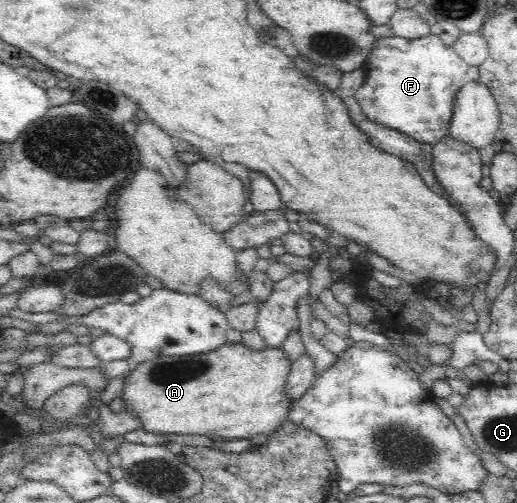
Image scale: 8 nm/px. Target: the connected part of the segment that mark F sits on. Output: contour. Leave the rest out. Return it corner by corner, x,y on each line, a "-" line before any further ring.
430,33
418,39
398,36
376,38
362,68
366,75
364,84
354,96
362,114
373,123
400,131
416,141
430,145
447,137
456,95
460,88
471,82
466,61
456,53
452,45
447,45
439,36

